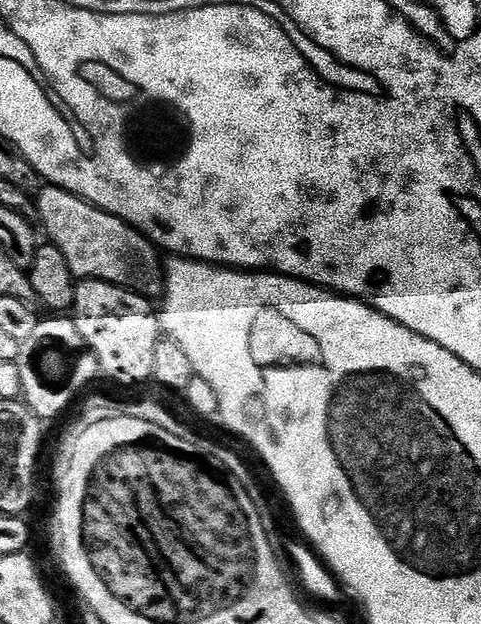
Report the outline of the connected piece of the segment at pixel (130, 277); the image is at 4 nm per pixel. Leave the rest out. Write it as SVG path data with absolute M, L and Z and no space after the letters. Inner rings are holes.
M45 184L43 188L44 190L40 194L35 194L34 213L35 216L40 216L40 221L44 224L45 231L48 232L47 240L51 244L57 245L62 251L73 278L105 281L133 291L143 290L143 285L152 277L154 249L148 238L143 237L138 230L127 225L122 219L118 219L112 213L97 209L96 206L84 201L81 197L75 197L73 193L68 193L56 185L50 184Z

